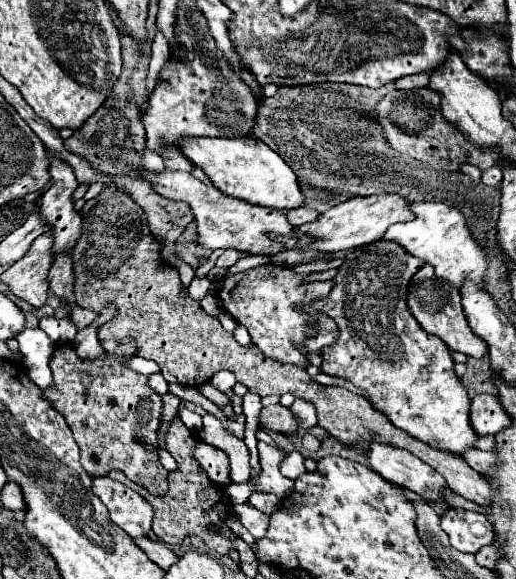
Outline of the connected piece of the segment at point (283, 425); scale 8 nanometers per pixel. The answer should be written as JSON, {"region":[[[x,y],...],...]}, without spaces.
{"region":[[[269,405],[263,407],[259,413],[259,427],[273,431],[273,433],[281,433],[281,435],[289,435],[289,433],[297,433],[297,421],[293,419],[291,411],[283,405]]]}

